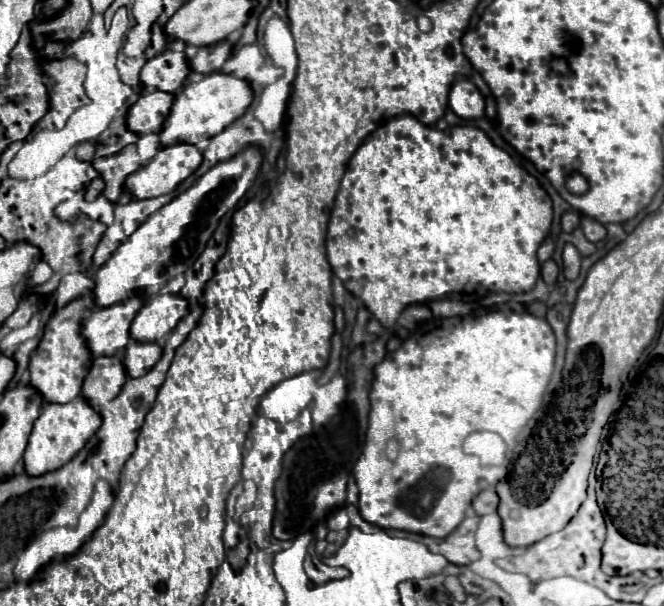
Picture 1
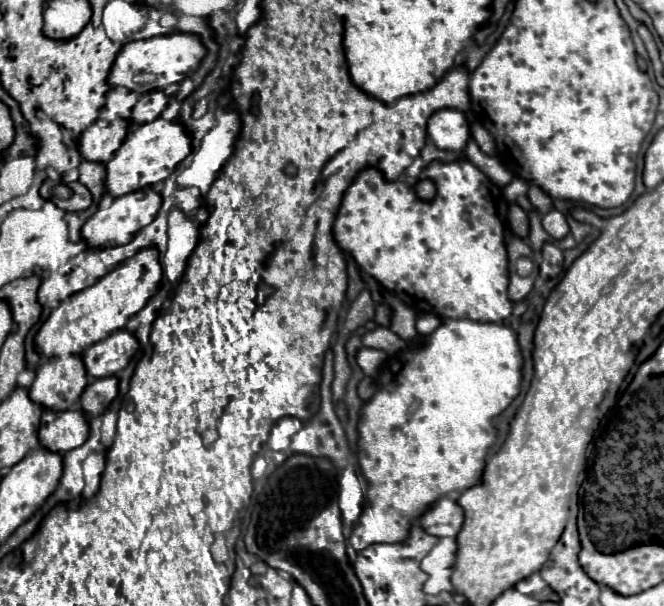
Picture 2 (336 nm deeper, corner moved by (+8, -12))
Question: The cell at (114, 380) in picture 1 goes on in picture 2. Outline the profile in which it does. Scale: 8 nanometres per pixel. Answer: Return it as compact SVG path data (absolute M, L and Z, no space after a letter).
M46 410L42 412L38 438L40 438L40 446L64 454L86 442L88 420L80 410L66 410L66 412Z

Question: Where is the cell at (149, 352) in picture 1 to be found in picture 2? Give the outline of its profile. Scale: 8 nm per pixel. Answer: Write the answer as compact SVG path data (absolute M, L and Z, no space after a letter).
M114 376L98 378L84 388L80 396L80 406L84 408L84 412L88 412L88 416L98 416L104 414L104 410L116 398L116 394L118 394L118 380Z

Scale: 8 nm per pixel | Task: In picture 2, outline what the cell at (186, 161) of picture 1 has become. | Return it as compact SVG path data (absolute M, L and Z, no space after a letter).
M152 188L124 194L124 196L116 198L116 200L112 200L112 204L108 208L98 210L94 216L90 216L86 220L86 224L82 228L82 238L86 240L86 244L90 248L114 248L116 244L120 244L120 246L122 244L128 244L132 240L132 236L140 228L148 226L154 220L156 212L160 208L160 202L162 202L160 194L154 192Z

